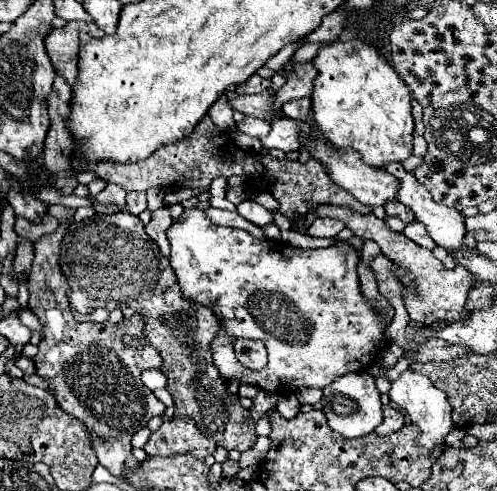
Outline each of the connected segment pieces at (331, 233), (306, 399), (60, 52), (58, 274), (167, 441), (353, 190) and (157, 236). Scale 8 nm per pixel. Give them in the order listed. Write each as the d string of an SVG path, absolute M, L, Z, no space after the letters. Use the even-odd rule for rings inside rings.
M317 217L317 219L311 223L311 227L307 229L307 235L311 235L311 237L329 237L329 239L333 239L333 237L337 237L337 233L339 233L343 227L345 227L345 223L339 221L339 219Z
M301 388L297 391L296 395L301 405L314 405L322 399L323 393L320 389Z
M69 21L63 29L53 29L47 35L47 53L57 69L57 75L61 75L71 87L77 81L77 59L79 59L79 33L85 31L93 37L103 37L105 33L95 23L85 21Z
M73 219L61 223L51 235L43 235L35 243L35 259L29 273L29 309L39 317L45 327L45 337L39 343L39 353L33 357L37 375L53 387L53 395L59 407L81 419L95 437L107 437L107 441L95 441L93 449L99 463L111 475L125 475L139 465L131 453L131 429L119 427L145 427L147 421L165 411L165 405L141 383L145 369L161 369L159 351L147 341L143 319L135 313L119 323L79 323L73 319L69 307L69 283L61 271L61 243ZM129 333L135 345L125 345L123 335Z
M175 417L165 421L143 447L147 455L193 455L195 459L205 459L215 453L215 441L201 435L195 421L185 417Z
M313 135L309 139L301 139L303 147L307 147L315 159L319 159L325 169L329 171L331 179L343 187L345 191L349 191L355 199L359 199L365 205L385 205L387 201L395 201L397 193L399 193L399 181L387 173L387 171L373 171L373 167L365 167L365 163L361 163L359 155L353 155L353 151L333 151L333 147L329 147L329 143L325 143L325 139L315 139Z
M161 207L159 211L151 213L151 221L145 225L147 235L159 245L159 249L163 251L163 255L169 255L169 241L167 241L167 229L171 225L171 213L169 207Z

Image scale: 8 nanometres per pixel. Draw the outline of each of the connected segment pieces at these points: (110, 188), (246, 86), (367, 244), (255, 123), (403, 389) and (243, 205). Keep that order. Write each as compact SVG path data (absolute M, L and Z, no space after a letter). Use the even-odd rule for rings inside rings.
M109 183L99 195L87 195L87 199L99 215L115 215L125 209L125 189L119 185Z
M255 73L255 75L251 75L243 85L239 85L235 91L237 91L237 95L249 95L249 93L265 91L269 85L271 85L269 79L263 79L263 77L259 77L259 75Z
M363 241L363 247L361 247L361 259L365 265L371 265L371 259L379 253L379 247L373 243L373 241Z
M245 117L237 129L245 135L251 135L251 137L263 137L271 131L271 125L265 121L265 119L257 119L257 117Z
M403 371L393 383L391 383L391 391L389 397L393 403L397 403L401 409L405 409L411 417L411 421L421 429L421 445L423 447L435 447L441 445L445 435L453 429L453 421L451 421L451 405L447 401L447 395L437 389L425 375L417 373L417 371Z
M247 199L247 201L241 201L241 203L237 205L237 213L239 213L243 219L251 221L253 225L257 225L257 227L261 227L261 229L265 229L267 225L273 223L273 213L267 211L265 207L261 207L259 203L249 201L249 199Z

